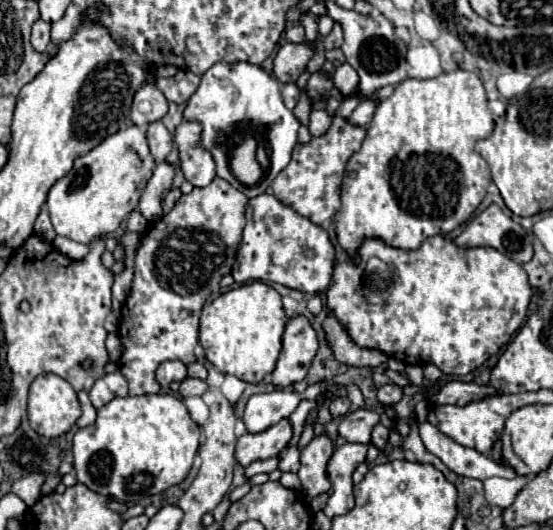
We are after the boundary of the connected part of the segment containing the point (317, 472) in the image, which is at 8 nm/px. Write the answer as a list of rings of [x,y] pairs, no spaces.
[[[327,433],[315,435],[311,439],[311,443],[303,447],[301,469],[297,471],[297,475],[301,479],[305,501],[311,501],[319,493],[327,493],[331,489],[329,479],[325,479],[325,469],[327,469],[327,463],[331,459],[333,451],[335,451],[335,447]]]

